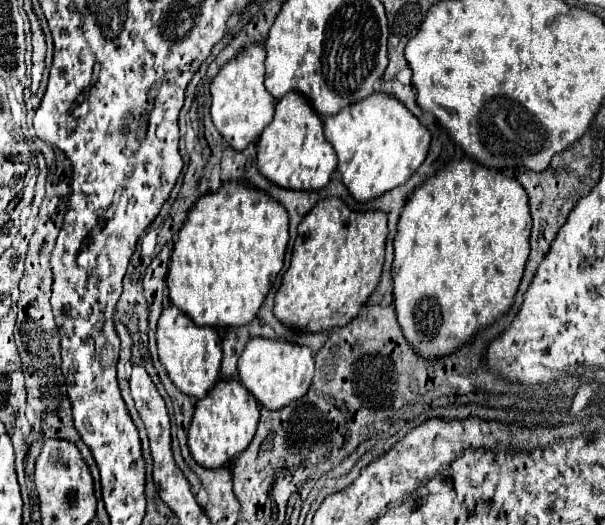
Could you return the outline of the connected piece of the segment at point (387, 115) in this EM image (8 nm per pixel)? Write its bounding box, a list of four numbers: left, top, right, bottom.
[324,92,430,202]

